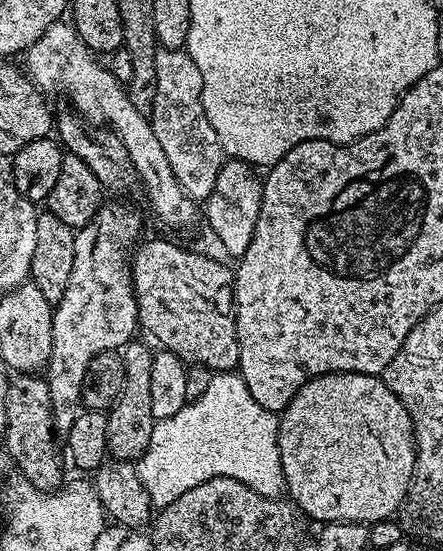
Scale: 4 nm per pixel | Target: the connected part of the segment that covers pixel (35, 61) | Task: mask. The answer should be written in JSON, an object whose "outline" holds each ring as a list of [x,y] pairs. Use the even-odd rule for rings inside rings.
{"outline":[[[62,20],[47,28],[47,32],[43,32],[43,36],[39,36],[39,40],[35,40],[35,44],[31,44],[29,49],[24,51],[24,58],[23,69],[38,90],[42,92],[54,90],[57,94],[66,94],[70,104],[73,105],[70,107],[82,118],[112,130],[119,136],[119,140],[123,140],[123,148],[127,148],[127,156],[131,156],[131,164],[135,168],[140,185],[142,187],[145,185],[145,198],[153,205],[153,210],[163,225],[170,226],[173,230],[185,230],[188,226],[195,225],[197,218],[199,222],[198,203],[194,202],[191,196],[187,196],[187,192],[183,192],[183,188],[175,180],[175,172],[171,172],[171,164],[167,164],[167,156],[155,136],[148,117],[140,114],[135,104],[131,104],[128,89],[115,78],[110,67],[104,61],[98,60],[93,51],[87,48],[87,44],[83,44],[72,24]]]}

